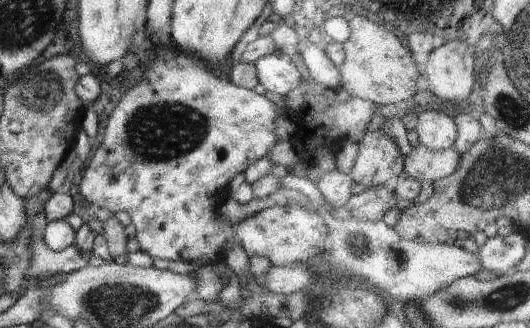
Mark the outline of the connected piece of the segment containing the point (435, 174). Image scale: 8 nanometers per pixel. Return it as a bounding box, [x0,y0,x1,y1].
[404,145,461,184]

